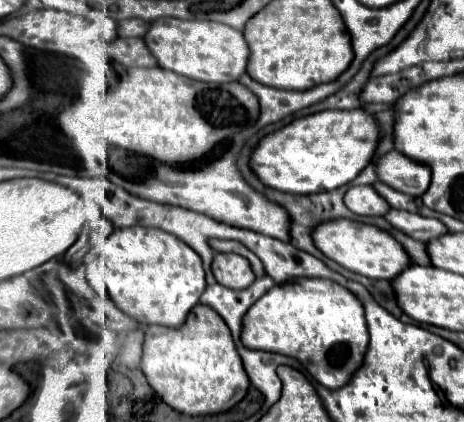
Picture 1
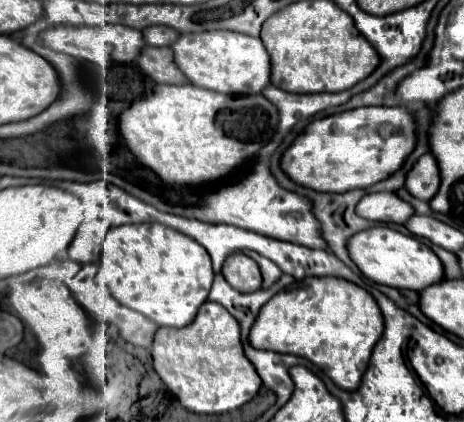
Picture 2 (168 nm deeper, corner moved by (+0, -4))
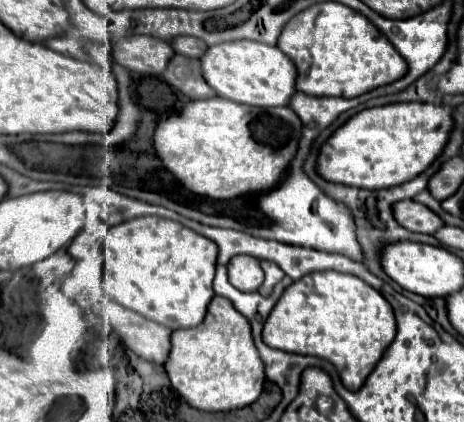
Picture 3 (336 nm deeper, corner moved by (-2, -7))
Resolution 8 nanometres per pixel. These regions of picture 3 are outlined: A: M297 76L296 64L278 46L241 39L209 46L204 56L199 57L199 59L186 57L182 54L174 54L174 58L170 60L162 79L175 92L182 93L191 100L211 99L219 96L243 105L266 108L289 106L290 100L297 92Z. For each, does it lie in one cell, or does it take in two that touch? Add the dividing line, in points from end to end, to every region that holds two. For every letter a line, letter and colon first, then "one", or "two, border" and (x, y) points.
A: two, border (199, 59), (202, 78), (217, 95)

